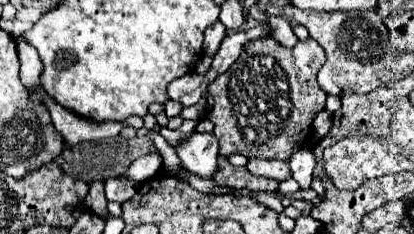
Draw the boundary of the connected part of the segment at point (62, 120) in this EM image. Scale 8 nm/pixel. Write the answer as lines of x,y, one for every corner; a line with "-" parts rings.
33,86
29,90
29,100
43,104
53,120
55,130
63,136
65,146
75,146
79,142
85,140
101,140
101,138
109,138
109,136
117,136
123,128
121,122
93,122
91,118
73,114
69,108
57,104
41,86

